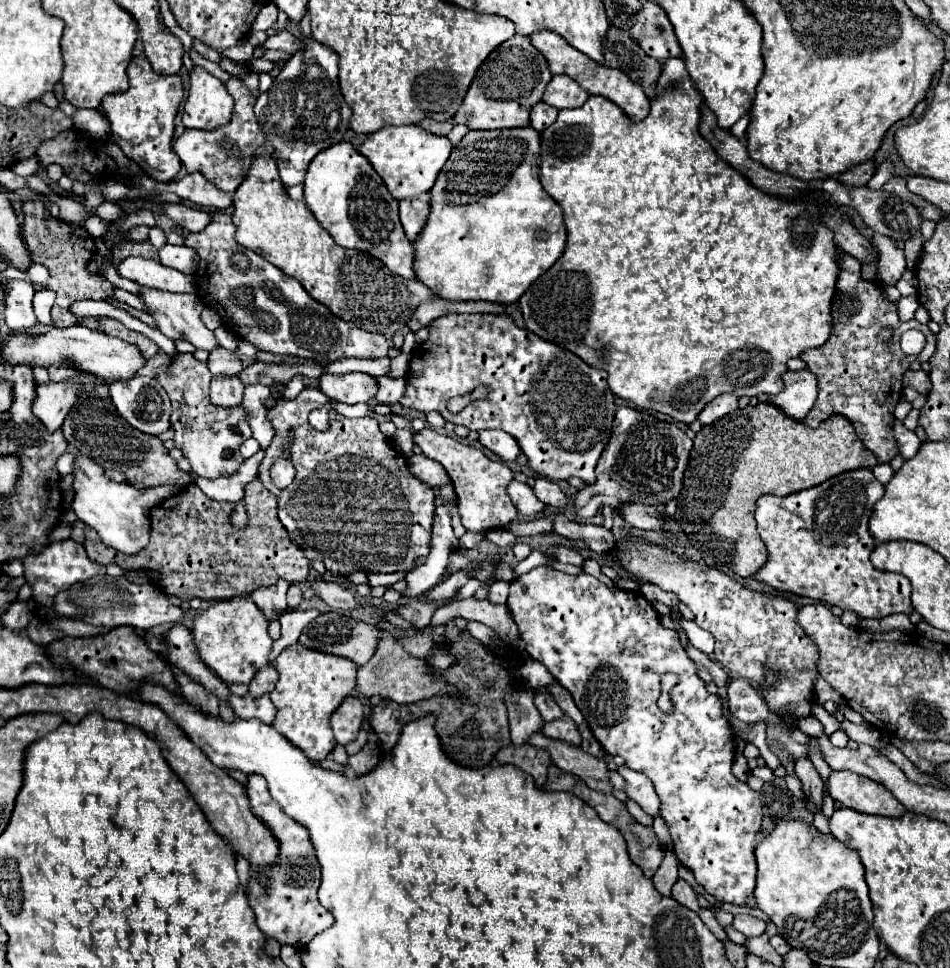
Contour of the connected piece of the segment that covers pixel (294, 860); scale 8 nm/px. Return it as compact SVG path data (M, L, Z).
M256 774L248 776L246 794L250 798L250 804L252 804L252 810L256 812L256 816L260 816L264 820L264 824L268 824L268 828L272 828L272 834L280 842L280 860L278 860L278 866L270 872L272 886L262 888L258 884L254 872L250 872L252 880L250 880L250 890L248 890L248 902L256 914L258 928L268 938L276 938L280 944L292 944L298 950L302 950L316 934L330 928L334 922L334 916L324 906L320 906L318 896L316 896L318 886L320 886L320 864L314 856L310 836L302 824L290 820L280 810L280 806L268 794L266 780L262 776L256 776Z

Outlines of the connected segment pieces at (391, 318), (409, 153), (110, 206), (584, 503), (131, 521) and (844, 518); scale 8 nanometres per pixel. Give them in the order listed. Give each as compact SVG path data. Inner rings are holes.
M268 154L256 156L244 182L234 192L232 222L238 226L236 242L296 278L314 300L322 302L342 320L382 334L388 340L406 328L410 316L422 302L438 298L420 280L404 280L392 274L374 256L340 248L332 236L320 228L320 222L314 220L306 204L294 202L288 196L278 178L276 160Z
M402 124L402 126L384 126L374 134L368 134L364 144L358 148L374 166L374 170L382 176L388 186L388 192L396 200L416 198L424 192L430 192L432 184L444 162L452 152L452 142L446 136L432 136L424 132L418 124Z
M102 202L100 206L94 208L96 216L100 216L100 218L104 218L104 220L106 220L106 218L108 218L108 220L110 220L110 218L114 220L114 214L120 214L118 210L120 210L120 208L118 208L118 204L114 204L114 202Z
M620 406L616 410L610 442L604 448L596 468L598 480L596 484L578 492L576 512L584 518L590 518L600 506L620 508L620 504L632 502L648 506L666 504L682 490L682 478L688 466L690 448L692 440L676 424L658 420L652 414L634 410L630 406Z
M76 452L76 472L74 472L74 512L76 516L94 528L102 542L114 550L120 550L124 554L136 554L140 552L148 540L150 540L150 508L156 506L162 498L160 496L172 496L176 492L174 486L158 486L148 488L144 492L136 490L130 484L118 484L104 476L104 468L100 468L94 460L88 456L82 456Z
M868 468L842 472L790 496L760 496L756 522L758 534L768 548L768 562L754 578L780 592L854 610L860 618L884 618L896 612L910 614L910 582L900 574L880 572L870 562L874 538L868 530L868 520L882 496L884 486Z

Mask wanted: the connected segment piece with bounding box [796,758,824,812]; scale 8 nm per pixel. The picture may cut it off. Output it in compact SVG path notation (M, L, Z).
M800 758L800 760L796 760L796 776L800 778L804 790L806 790L808 796L810 796L808 810L816 812L816 808L822 806L824 784L822 784L822 778L820 778L818 770L816 770L814 764L810 762L810 758Z

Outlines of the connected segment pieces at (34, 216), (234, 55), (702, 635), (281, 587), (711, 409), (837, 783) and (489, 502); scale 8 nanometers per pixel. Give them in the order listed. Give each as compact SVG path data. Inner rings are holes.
M28 200L22 210L24 210L22 236L24 236L28 250L32 252L32 262L40 262L50 270L50 280L44 284L44 288L50 288L56 292L56 302L52 306L52 320L58 326L78 324L78 320L68 312L68 306L74 300L82 300L82 298L104 300L104 298L112 296L112 288L114 288L104 276L86 272L86 264L96 252L94 238L86 232L86 228L66 224L66 222L56 220L52 216L48 220L44 220L42 200Z
M244 38L236 46L232 46L230 50L226 50L224 54L228 58L232 58L232 60L238 60L238 62L250 62L254 58L254 46Z
M686 618L682 620L682 626L684 626L690 642L692 642L696 648L700 648L700 650L706 652L706 654L712 654L712 652L714 652L714 636L712 636L710 632L702 630L702 628L696 626L692 620L686 620Z
M278 580L272 586L260 586L260 588L256 588L250 594L250 598L264 612L264 616L268 620L272 620L274 612L282 612L284 608L288 608L288 604L286 604L286 590L288 590L288 586L290 586L290 582Z
M724 394L724 396L718 396L716 400L712 400L712 404L708 404L702 412L700 412L700 416L698 416L698 422L700 424L712 424L714 420L718 420L718 418L722 418L724 414L728 414L728 412L732 412L732 410L736 410L738 408L738 398L736 396L732 396L732 394Z
M832 772L828 778L828 790L836 802L848 808L856 808L864 814L878 814L888 818L900 818L906 814L906 808L892 796L892 792L856 772Z
M430 428L420 430L414 442L422 448L424 456L440 462L446 468L458 496L458 512L462 518L462 526L466 530L488 532L490 528L500 528L506 526L510 520L514 520L514 504L506 494L506 486L514 476L506 464L488 460L488 456L482 450L474 446L466 446L454 440L452 436L438 434L436 430Z

